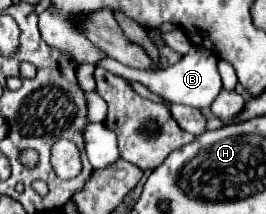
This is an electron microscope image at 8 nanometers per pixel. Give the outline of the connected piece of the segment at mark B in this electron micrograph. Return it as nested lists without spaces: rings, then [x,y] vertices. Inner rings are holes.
[[[193,46],[177,64],[173,64],[169,68],[163,68],[163,70],[145,71],[129,68],[108,56],[100,60],[97,66],[104,67],[125,79],[141,82],[153,94],[161,96],[167,104],[179,104],[183,100],[185,106],[191,106],[191,108],[197,108],[197,110],[209,108],[211,102],[217,98],[221,86],[223,86],[221,76],[217,72],[215,54],[211,54],[209,50],[205,50],[201,46]]]

